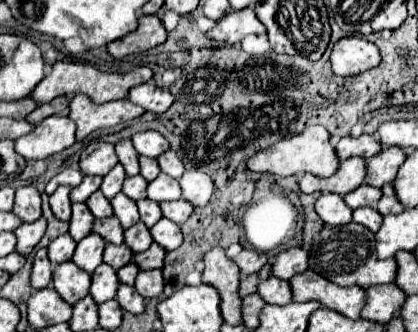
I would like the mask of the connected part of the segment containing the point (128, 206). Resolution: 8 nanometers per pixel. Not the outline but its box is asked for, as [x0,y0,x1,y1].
[110,193,140,229]

